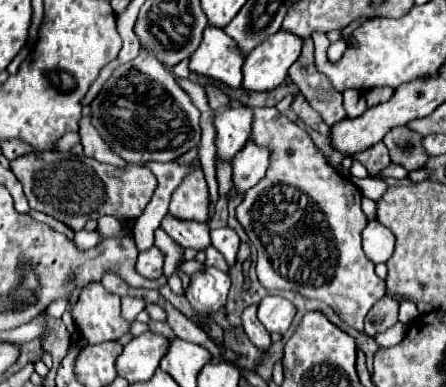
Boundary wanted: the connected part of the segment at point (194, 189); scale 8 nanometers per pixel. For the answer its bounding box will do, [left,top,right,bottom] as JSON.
[169,164,209,222]

